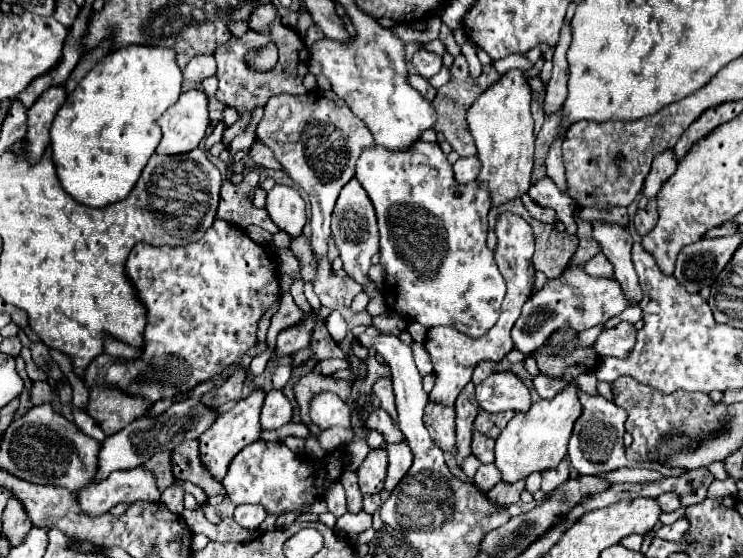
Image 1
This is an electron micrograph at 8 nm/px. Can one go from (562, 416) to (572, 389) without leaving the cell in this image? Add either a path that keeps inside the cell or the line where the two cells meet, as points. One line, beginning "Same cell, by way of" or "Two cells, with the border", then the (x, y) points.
Same cell, by way of (567, 403)

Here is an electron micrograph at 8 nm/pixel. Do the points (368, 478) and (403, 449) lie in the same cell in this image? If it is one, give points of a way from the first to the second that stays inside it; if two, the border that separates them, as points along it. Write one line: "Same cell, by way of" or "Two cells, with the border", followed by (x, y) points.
Two cells, with the border (384, 488), (385, 479), (387, 478), (388, 471), (388, 457), (385, 449)

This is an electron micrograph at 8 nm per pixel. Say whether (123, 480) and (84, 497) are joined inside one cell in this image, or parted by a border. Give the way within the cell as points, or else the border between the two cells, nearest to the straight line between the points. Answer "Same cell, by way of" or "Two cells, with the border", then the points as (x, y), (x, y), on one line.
Same cell, by way of (103, 487)

